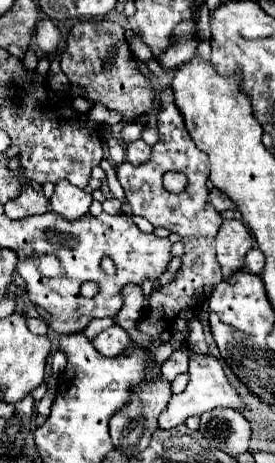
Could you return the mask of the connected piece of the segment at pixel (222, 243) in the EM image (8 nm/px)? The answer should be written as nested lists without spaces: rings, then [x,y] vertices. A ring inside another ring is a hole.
[[[223,219],[223,225],[215,237],[217,261],[221,265],[223,277],[229,277],[243,267],[247,249],[253,247],[253,237],[249,229],[239,219]]]

